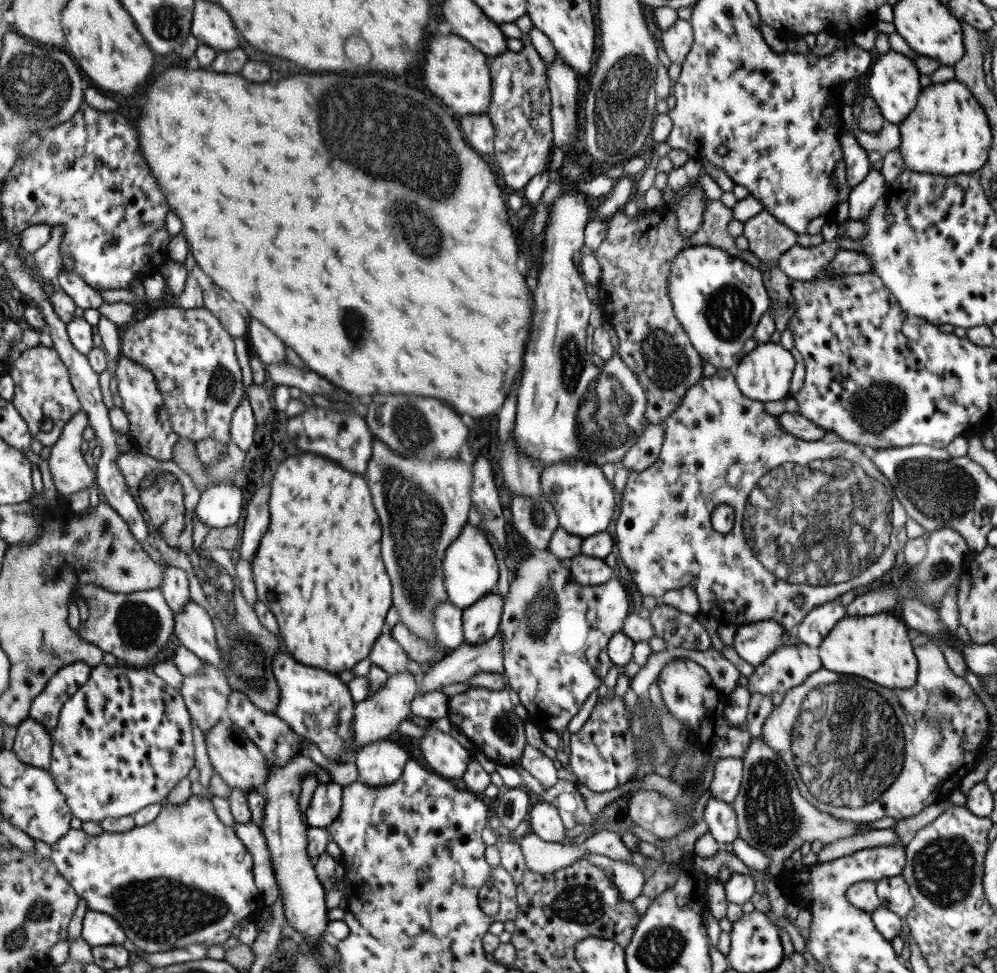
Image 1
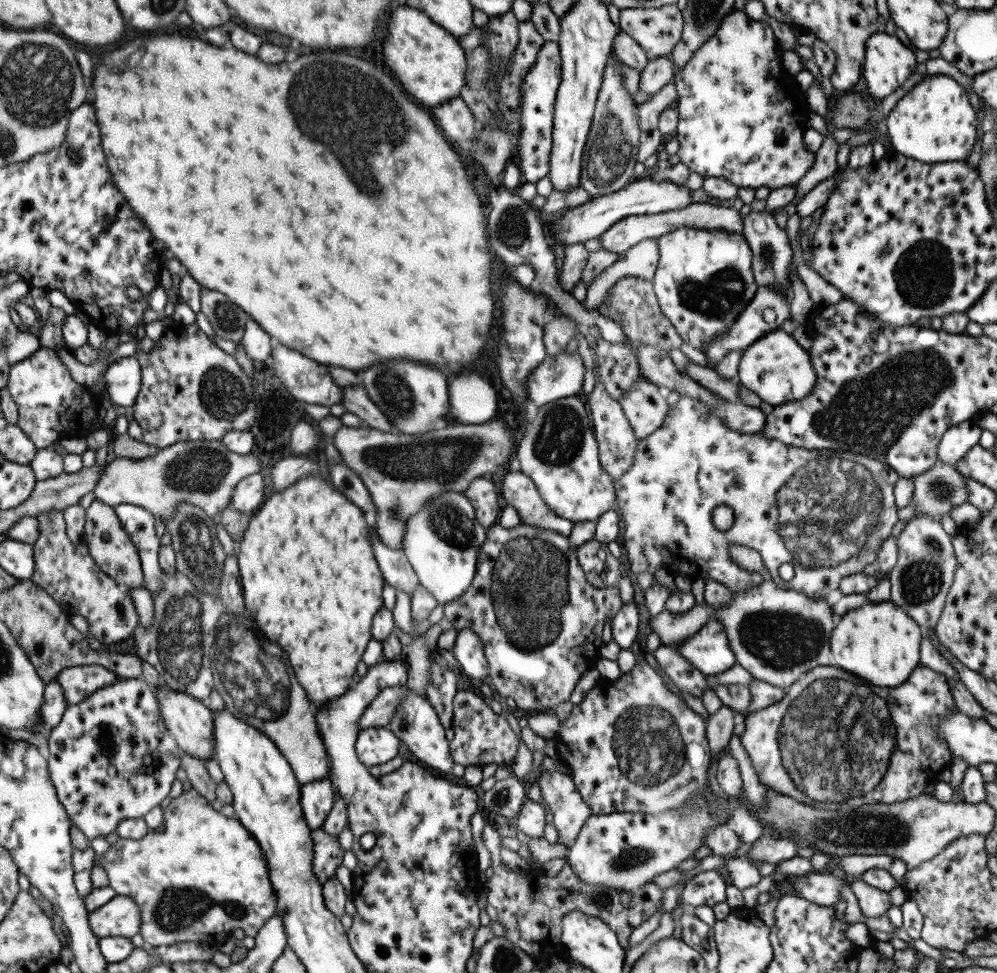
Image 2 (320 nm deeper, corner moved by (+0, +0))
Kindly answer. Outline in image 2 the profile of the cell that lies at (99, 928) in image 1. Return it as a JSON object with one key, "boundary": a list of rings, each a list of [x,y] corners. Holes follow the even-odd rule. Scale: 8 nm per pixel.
{"boundary":[[[114,895],[88,914],[88,925],[98,939],[117,935],[129,939],[140,932],[140,910],[128,896]]]}

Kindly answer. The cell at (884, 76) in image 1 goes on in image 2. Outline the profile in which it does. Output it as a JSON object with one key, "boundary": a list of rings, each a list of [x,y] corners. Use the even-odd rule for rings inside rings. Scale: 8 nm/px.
{"boundary":[[[879,29],[865,41],[865,58],[861,77],[863,77],[867,92],[869,92],[868,99],[884,99],[899,88],[910,75],[914,74],[915,70],[914,49],[905,47],[895,35],[888,35]]]}

